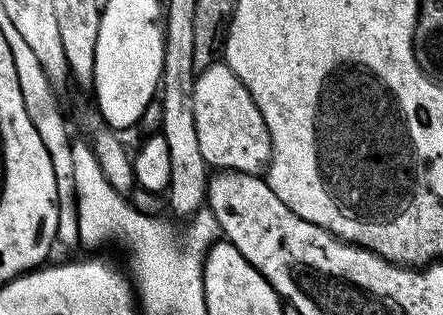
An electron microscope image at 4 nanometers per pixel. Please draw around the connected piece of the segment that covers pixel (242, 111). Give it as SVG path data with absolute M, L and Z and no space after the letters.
M216 61L211 67L198 72L192 103L199 149L212 168L257 173L268 164L272 149L262 112L229 65Z

